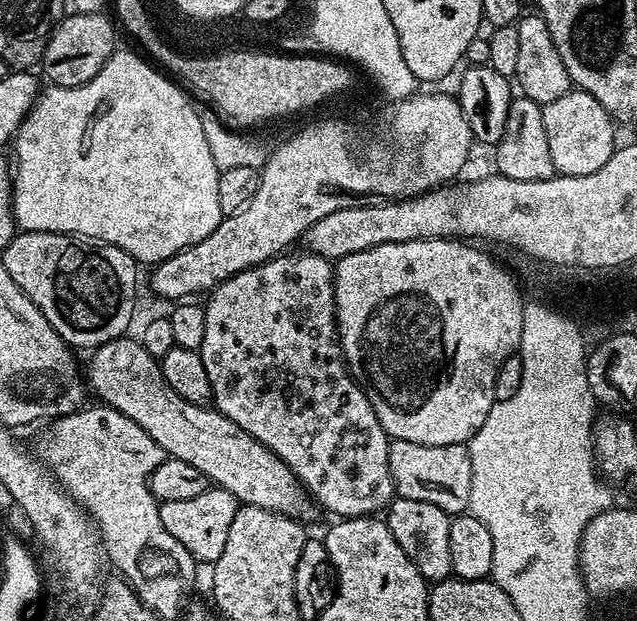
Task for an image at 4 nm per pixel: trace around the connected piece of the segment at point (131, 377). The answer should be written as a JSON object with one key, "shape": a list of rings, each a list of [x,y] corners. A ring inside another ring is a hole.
{"shape":[[[123,335],[99,345],[89,357],[90,366],[84,369],[89,392],[93,396],[95,393],[101,404],[128,415],[132,423],[144,427],[167,457],[192,463],[192,467],[204,471],[211,483],[228,490],[241,504],[264,507],[303,523],[313,519],[316,502],[285,462],[258,442],[253,433],[244,431],[217,409],[180,399],[168,387],[159,358],[148,355],[141,340],[133,341],[130,335]]]}

